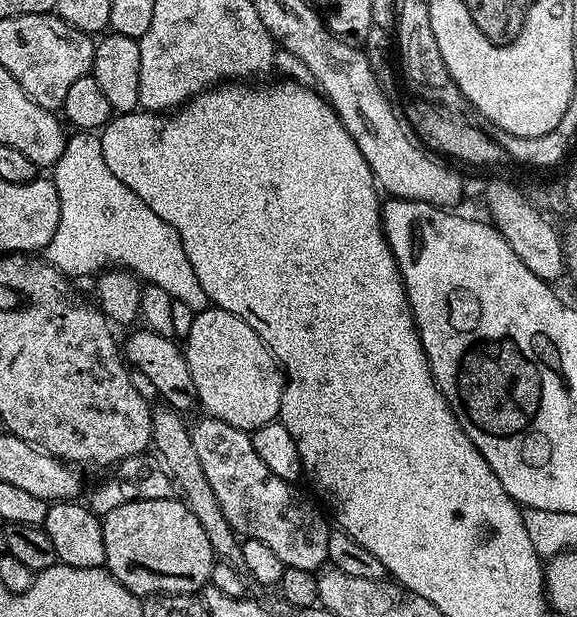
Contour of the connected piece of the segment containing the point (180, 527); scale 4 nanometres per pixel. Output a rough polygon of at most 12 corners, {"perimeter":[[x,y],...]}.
{"perimeter":[[181,499],[101,522],[104,568],[139,598],[196,594],[215,556]]}

